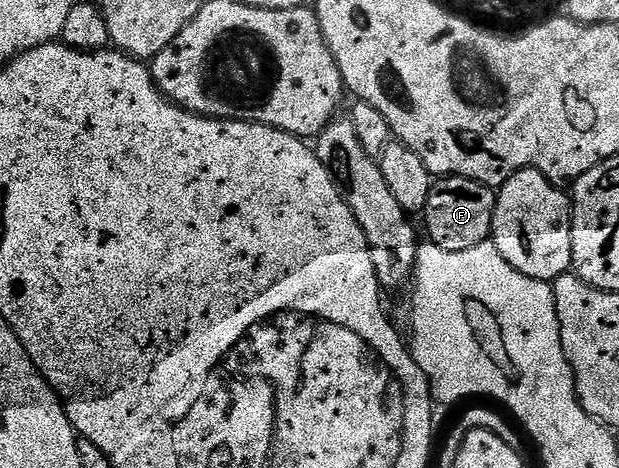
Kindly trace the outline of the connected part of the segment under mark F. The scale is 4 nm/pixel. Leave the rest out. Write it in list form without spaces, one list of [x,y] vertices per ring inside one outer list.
[[[464,176],[439,178],[431,185],[429,202],[421,214],[427,227],[426,239],[443,252],[464,252],[478,244],[488,243],[491,223],[495,217],[496,189],[478,184]]]

